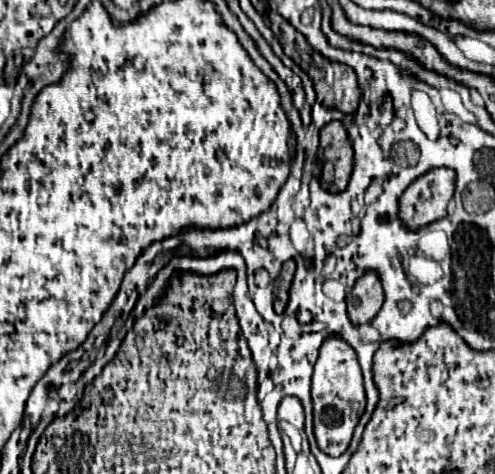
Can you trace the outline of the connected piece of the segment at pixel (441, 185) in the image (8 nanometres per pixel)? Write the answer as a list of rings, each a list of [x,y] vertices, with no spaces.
[[[432,169],[408,185],[400,197],[400,219],[410,229],[420,229],[446,217],[446,205],[454,197],[456,171]]]

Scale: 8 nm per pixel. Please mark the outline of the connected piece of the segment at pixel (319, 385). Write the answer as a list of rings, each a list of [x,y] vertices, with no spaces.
[[[338,335],[328,337],[320,347],[320,355],[312,375],[312,403],[314,403],[314,435],[318,447],[332,457],[342,455],[352,439],[360,415],[364,413],[366,395],[356,351]]]

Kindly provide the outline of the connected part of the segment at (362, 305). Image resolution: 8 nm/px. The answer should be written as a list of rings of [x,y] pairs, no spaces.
[[[366,271],[354,283],[354,289],[346,297],[346,303],[348,303],[348,315],[354,325],[370,323],[384,303],[380,277],[374,271]]]

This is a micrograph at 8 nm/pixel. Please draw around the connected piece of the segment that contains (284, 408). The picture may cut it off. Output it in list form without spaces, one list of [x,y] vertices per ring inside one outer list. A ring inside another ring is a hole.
[[[286,395],[278,405],[278,419],[280,421],[290,421],[298,429],[304,429],[304,411],[302,411],[300,399]]]

